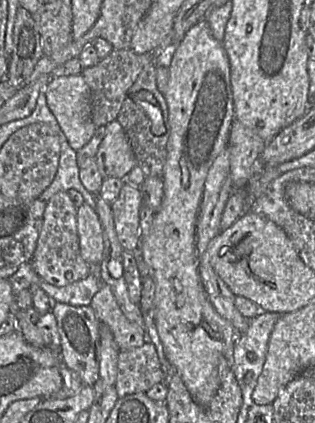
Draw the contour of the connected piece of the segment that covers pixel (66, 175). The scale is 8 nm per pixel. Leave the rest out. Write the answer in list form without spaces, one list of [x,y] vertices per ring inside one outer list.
[[[62,141],[57,173],[51,184],[40,194],[38,199],[48,201],[53,195],[61,191],[74,189],[84,197],[87,204],[94,206],[91,196],[79,178],[77,151],[70,147],[67,141]]]

